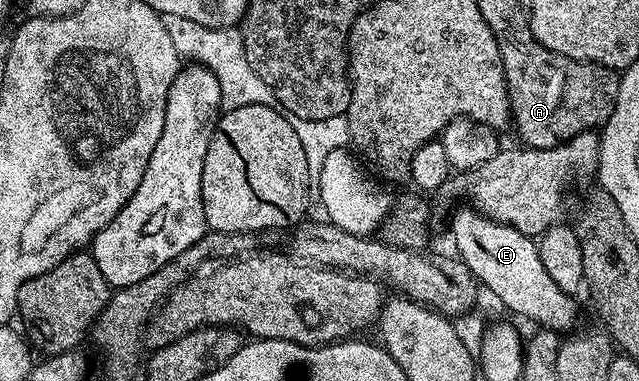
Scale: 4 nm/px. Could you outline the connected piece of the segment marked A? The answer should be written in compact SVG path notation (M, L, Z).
M533 40L533 45L525 49L509 47L507 51L499 52L503 62L507 92L511 98L513 127L519 130L519 135L527 147L553 147L566 142L574 135L586 131L594 132L602 128L613 113L619 92L620 76L610 67L602 67L599 63L582 63L561 53L553 53L537 40Z

